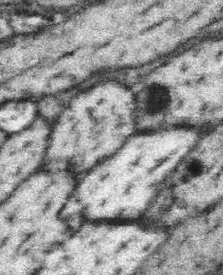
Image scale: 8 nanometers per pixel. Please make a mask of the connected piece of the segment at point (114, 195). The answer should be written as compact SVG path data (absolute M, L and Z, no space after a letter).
M172 128L170 132L152 132L146 136L130 136L126 144L102 164L92 168L84 176L74 192L68 196L66 206L60 212L60 218L70 218L78 212L84 220L102 222L102 220L134 220L146 208L150 196L154 196L156 184L162 182L162 176L170 173L170 168L196 144L198 132L186 128Z

